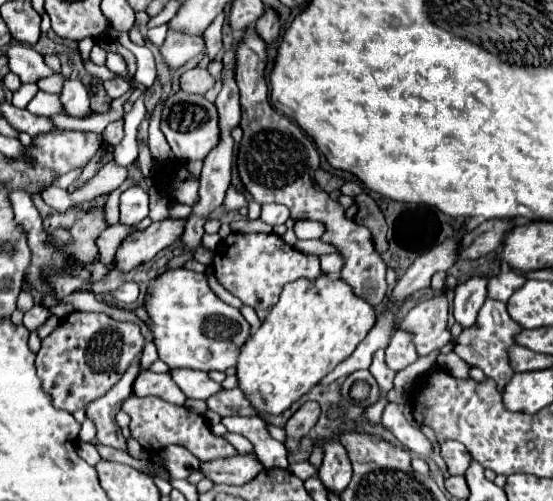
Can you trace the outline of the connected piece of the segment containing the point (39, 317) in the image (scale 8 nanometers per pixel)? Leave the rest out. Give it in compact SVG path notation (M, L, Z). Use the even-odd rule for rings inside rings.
M34 306L30 308L28 312L24 312L24 326L32 332L32 330L38 330L38 326L42 326L46 322L46 318L50 316L50 312L44 308L44 306Z

